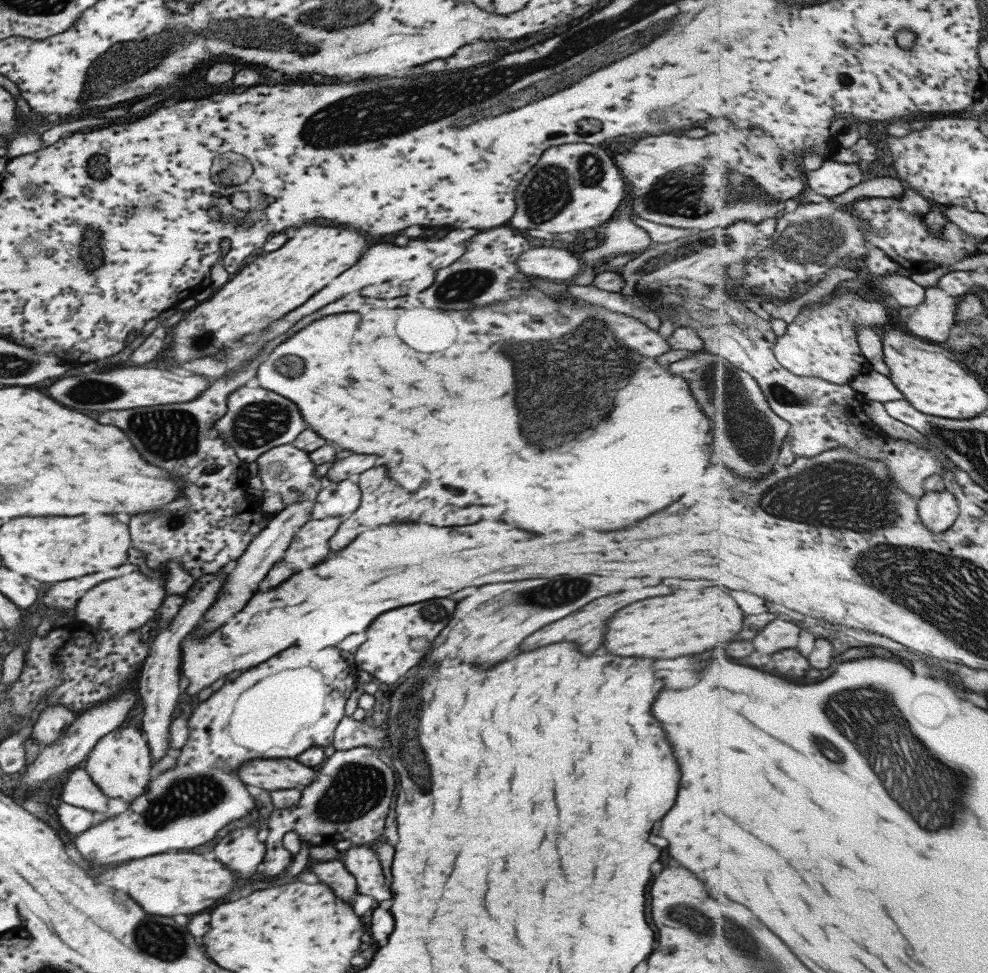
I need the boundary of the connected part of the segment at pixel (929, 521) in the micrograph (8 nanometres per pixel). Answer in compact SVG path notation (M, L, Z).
M927 492L919 499L924 522L937 533L950 530L960 518L960 502L952 492Z

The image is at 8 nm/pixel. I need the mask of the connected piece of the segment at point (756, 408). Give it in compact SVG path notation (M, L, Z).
M706 350L671 363L667 369L688 381L692 396L708 419L718 426L728 426L712 428L712 464L732 466L746 478L764 478L778 467L781 450L793 424L772 408L762 385L754 376L738 368L730 359L718 358Z

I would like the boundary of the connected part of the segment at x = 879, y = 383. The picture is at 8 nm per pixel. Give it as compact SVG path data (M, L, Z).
M876 371L870 372L867 376L868 378L858 376L854 382L849 384L862 396L866 396L867 401L888 402L904 398L904 394L894 386L888 377Z

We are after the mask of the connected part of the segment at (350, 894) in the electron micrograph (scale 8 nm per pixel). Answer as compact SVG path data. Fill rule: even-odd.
M314 862L310 872L314 872L320 882L330 886L338 898L342 898L342 900L354 898L354 894L356 894L356 880L344 868L342 862Z

